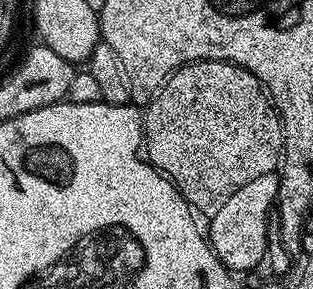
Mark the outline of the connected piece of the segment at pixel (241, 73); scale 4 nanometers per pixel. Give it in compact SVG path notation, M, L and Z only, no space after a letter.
M194 60L192 64L184 64L182 68L171 73L162 88L151 97L142 113L143 118L143 144L145 145L145 156L151 167L162 172L168 180L174 184L176 190L187 199L196 213L204 212L207 218L217 214L226 201L237 190L241 189L247 182L258 178L263 174L275 172L281 164L281 153L283 151L283 125L279 119L278 111L271 99L267 95L264 87L260 84L259 79L249 70L245 70L236 64L230 64L224 60Z

